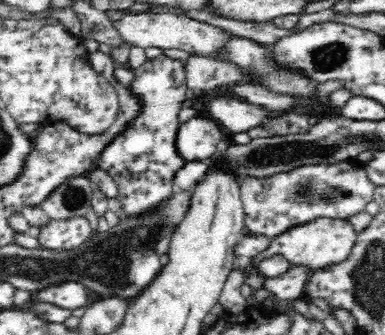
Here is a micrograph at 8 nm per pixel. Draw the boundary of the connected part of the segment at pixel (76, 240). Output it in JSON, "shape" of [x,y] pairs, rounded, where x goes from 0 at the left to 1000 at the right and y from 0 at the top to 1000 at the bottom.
{"shape":[[[218,645],[135,657],[104,684],[99,719],[127,746],[184,746],[223,725],[244,696]]]}

